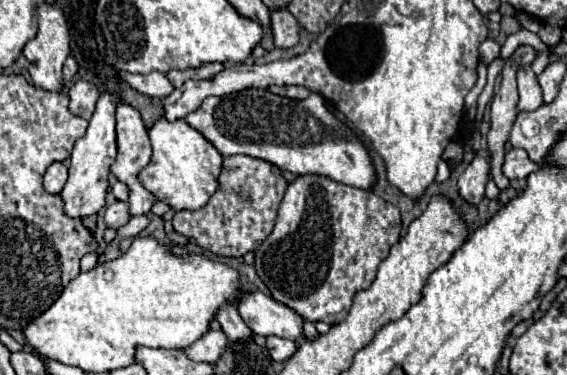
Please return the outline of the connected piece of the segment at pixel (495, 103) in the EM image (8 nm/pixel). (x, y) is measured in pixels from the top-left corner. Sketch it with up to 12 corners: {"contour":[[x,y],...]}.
{"contour":[[519,46],[501,70],[501,88],[491,100],[491,176],[509,186],[501,172],[503,146],[517,110],[515,74],[535,60]]}

